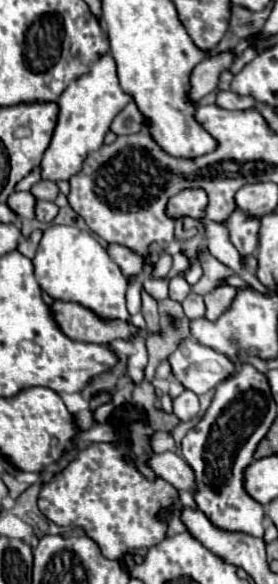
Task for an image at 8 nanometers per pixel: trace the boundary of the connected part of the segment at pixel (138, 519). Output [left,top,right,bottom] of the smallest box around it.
[39,444,177,560]

